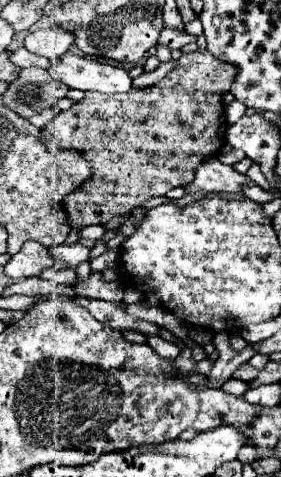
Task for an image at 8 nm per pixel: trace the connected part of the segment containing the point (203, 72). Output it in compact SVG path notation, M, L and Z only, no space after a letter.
M196 50L188 52L186 58L180 58L170 73L152 88L132 88L126 94L86 92L82 102L72 104L72 108L66 112L58 112L54 120L40 130L40 142L44 142L48 150L82 152L84 160L92 164L92 176L102 180L102 188L96 184L96 180L86 180L80 188L76 188L76 192L64 196L62 204L68 212L70 226L84 228L92 224L106 224L114 216L130 212L152 196L164 196L170 188L192 182L196 168L204 160L218 156L226 142L226 114L224 104L220 104L220 96L230 90L234 76L236 68L232 64L214 58L208 50Z

